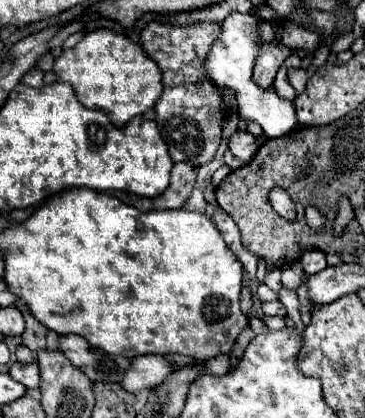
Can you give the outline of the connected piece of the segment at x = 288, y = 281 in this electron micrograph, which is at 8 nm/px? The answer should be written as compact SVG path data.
M291 263L291 267L283 267L283 277L281 277L281 283L285 289L289 291L297 291L299 285L303 283L305 279L305 271L301 267L301 263Z

